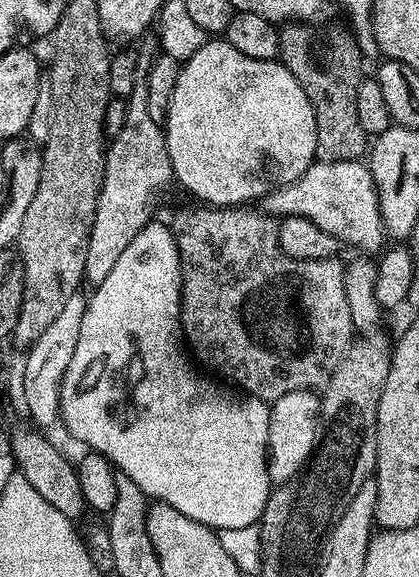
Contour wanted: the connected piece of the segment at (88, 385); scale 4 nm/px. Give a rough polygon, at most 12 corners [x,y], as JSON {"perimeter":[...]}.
{"perimeter":[[151,221],[87,299],[62,426],[152,500],[256,526],[270,406],[195,372]]}

